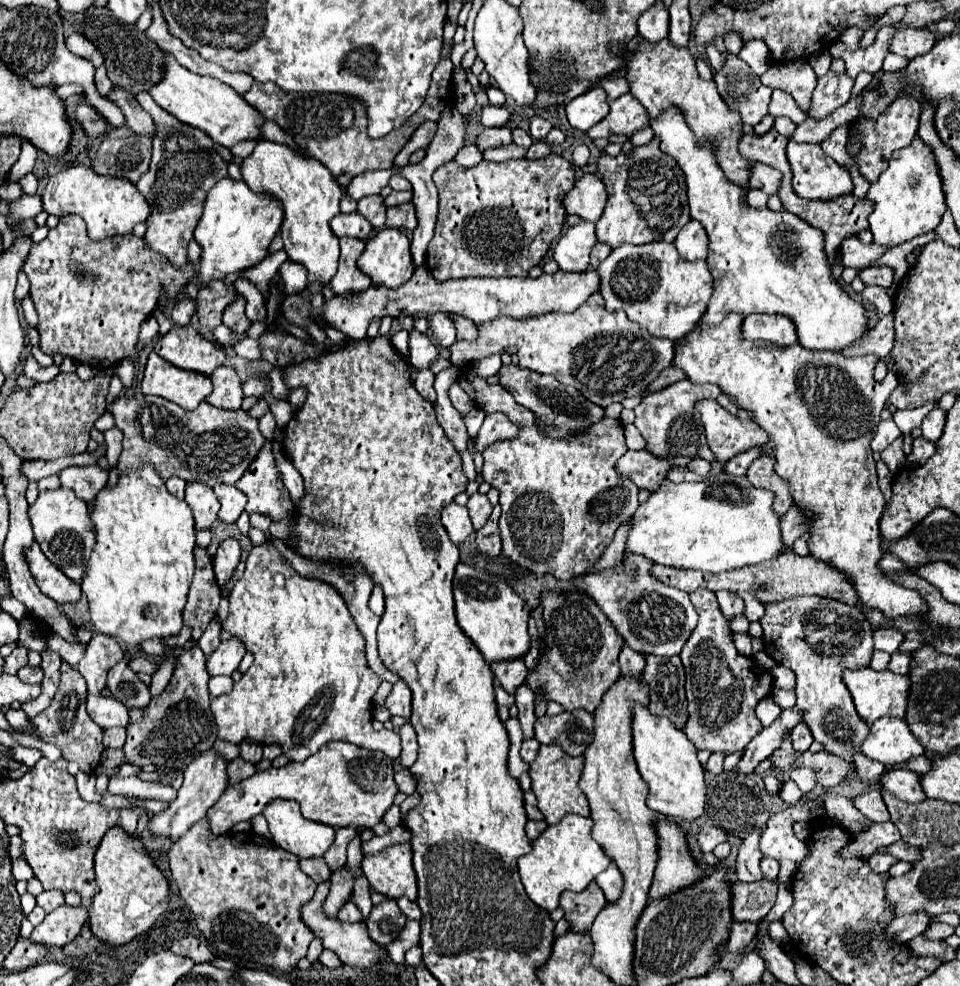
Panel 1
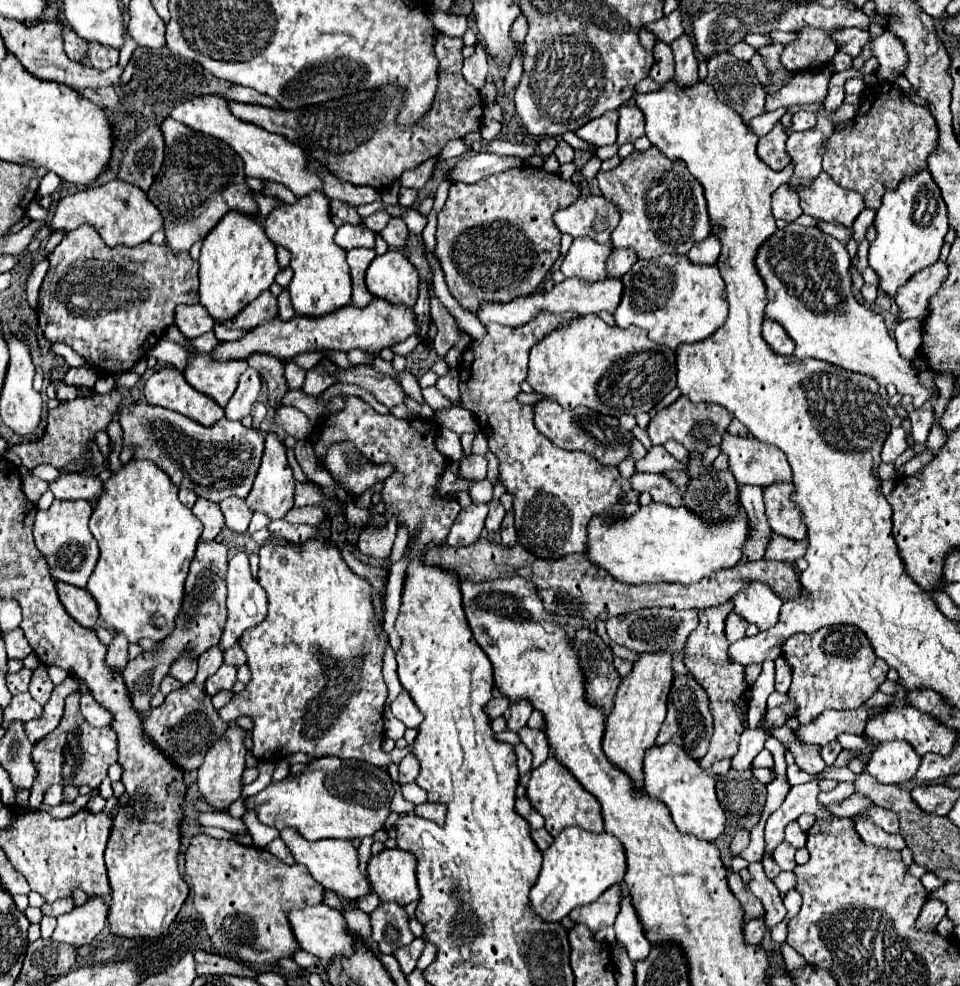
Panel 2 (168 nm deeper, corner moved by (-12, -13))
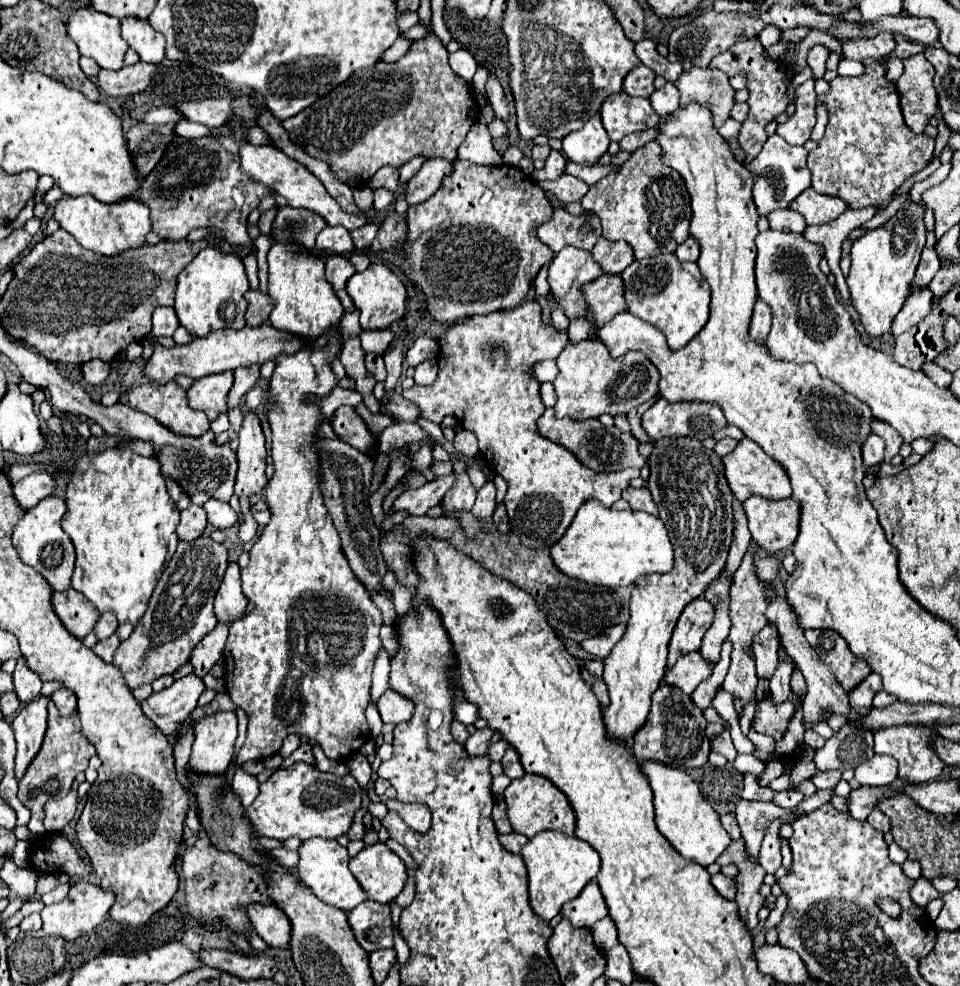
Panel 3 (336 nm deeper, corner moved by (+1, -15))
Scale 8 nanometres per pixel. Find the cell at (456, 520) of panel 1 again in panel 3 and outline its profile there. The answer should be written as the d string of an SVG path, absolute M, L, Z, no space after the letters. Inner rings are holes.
M466 472L456 474L456 484L452 486L452 492L448 492L448 496L444 496L442 504L444 504L444 512L458 512L458 510L470 510L472 504L476 500L476 488L472 486L470 478Z

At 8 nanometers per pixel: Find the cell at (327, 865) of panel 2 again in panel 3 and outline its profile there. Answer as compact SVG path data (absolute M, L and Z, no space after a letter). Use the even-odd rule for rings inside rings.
M310 838L306 840L300 848L300 862L298 862L298 874L302 878L302 882L324 902L350 912L352 908L356 908L358 904L362 904L368 896L364 896L364 890L360 888L358 880L352 876L352 872L348 870L348 850L344 846L340 846L336 840L326 840L326 838Z

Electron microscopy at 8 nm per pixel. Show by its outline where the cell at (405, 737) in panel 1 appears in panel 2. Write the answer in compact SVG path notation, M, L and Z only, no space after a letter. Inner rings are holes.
M409 752L409 754L401 760L401 764L399 764L399 784L415 782L417 772L419 772L419 762L417 762L415 754Z

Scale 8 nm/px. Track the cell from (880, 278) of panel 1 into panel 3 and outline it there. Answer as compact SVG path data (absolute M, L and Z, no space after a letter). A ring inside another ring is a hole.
M924 248L924 252L920 254L920 264L918 264L918 270L916 270L916 278L912 282L912 290L918 290L918 288L926 288L934 274L940 270L940 258L938 258L938 252L934 248Z

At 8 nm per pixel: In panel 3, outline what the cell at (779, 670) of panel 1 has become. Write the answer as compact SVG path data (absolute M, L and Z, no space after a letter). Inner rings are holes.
M766 624L752 642L754 658L756 658L756 670L760 678L770 678L778 664L778 632L772 628L772 624Z

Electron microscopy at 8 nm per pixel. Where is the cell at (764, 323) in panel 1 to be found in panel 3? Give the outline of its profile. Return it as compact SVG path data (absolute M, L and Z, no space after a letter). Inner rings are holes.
M756 300L754 304L754 314L752 314L752 324L750 324L750 336L756 342L764 342L768 332L770 332L770 324L772 324L772 314L768 304L764 304L764 300Z

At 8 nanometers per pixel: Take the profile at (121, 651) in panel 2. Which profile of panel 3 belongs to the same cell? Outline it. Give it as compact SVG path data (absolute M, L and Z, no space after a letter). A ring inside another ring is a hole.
M106 612L104 616L98 618L94 632L96 632L98 640L104 640L104 638L112 636L112 634L116 632L116 628L118 628L118 620L116 620L116 616L112 616L112 612Z

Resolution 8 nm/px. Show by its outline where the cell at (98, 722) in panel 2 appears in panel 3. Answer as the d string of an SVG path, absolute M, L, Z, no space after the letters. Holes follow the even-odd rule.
M60 688L60 690L56 690L50 698L52 698L52 702L56 704L56 708L60 710L62 716L76 714L76 696L74 696L68 688Z

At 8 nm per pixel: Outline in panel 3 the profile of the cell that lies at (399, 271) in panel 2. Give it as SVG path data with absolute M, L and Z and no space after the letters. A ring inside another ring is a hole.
M374 262L364 272L356 272L348 280L346 292L350 294L356 310L360 312L360 326L364 330L386 330L394 320L404 316L406 288L398 274L394 274L384 262Z

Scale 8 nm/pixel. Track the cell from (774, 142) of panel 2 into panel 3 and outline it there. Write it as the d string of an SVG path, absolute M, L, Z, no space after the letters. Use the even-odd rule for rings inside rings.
M746 38L742 42L736 42L726 52L718 54L712 60L710 68L718 68L718 70L726 72L730 78L736 76L736 74L746 76L746 90L750 92L746 104L748 104L750 110L748 110L748 118L744 120L744 124L740 128L738 142L740 142L742 150L746 152L746 164L748 164L748 162L752 162L760 154L760 150L764 146L764 140L768 138L766 132L764 132L766 124L772 122L772 120L776 120L776 116L780 116L786 110L786 106L790 104L788 94L786 94L788 86L790 86L788 68L786 68L784 62L770 58L768 52L766 52L766 48L760 44L758 38Z

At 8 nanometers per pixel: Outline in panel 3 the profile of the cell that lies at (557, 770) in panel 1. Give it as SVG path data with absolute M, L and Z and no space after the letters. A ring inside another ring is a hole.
M526 774L524 778L512 780L512 784L504 792L504 800L506 800L506 806L508 806L506 812L508 812L508 820L512 824L512 830L518 832L518 834L524 834L528 838L532 838L534 834L538 834L542 830L556 830L556 832L562 832L562 834L568 834L568 836L574 834L576 816L574 816L570 802L544 776Z

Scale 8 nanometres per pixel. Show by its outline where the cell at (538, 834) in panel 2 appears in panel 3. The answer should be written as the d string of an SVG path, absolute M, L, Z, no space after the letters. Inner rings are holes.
M510 832L510 834L500 834L498 838L500 838L500 844L502 844L508 852L512 852L512 854L518 854L518 852L520 852L520 848L528 842L528 838L526 838L526 836L516 834L516 832Z

